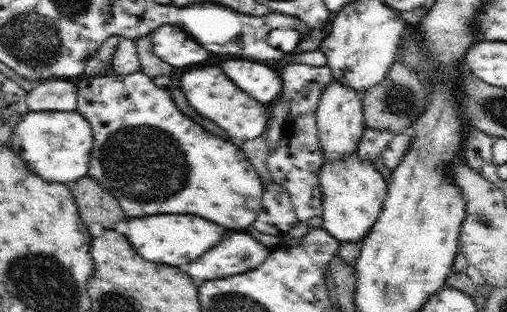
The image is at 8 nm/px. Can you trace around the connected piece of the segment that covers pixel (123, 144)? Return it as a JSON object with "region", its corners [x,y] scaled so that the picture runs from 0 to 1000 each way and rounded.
{"region":[[[278,224],[254,240],[195,240],[152,263],[152,356],[179,401],[185,452],[174,561],[231,635],[249,699],[302,686],[393,686],[444,731],[497,721],[517,667],[523,615],[515,564],[477,471],[424,436],[377,385],[337,314],[333,285],[310,279]]]}

